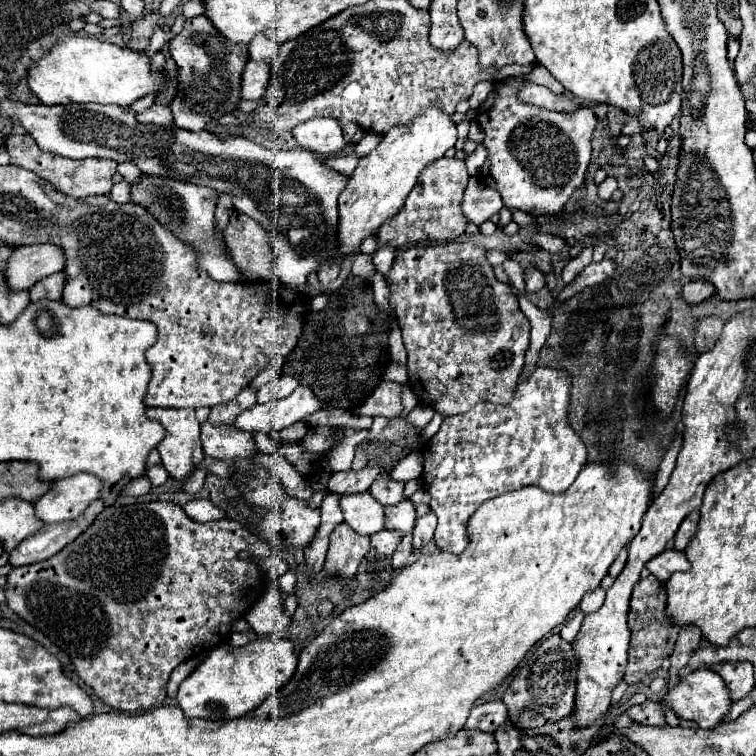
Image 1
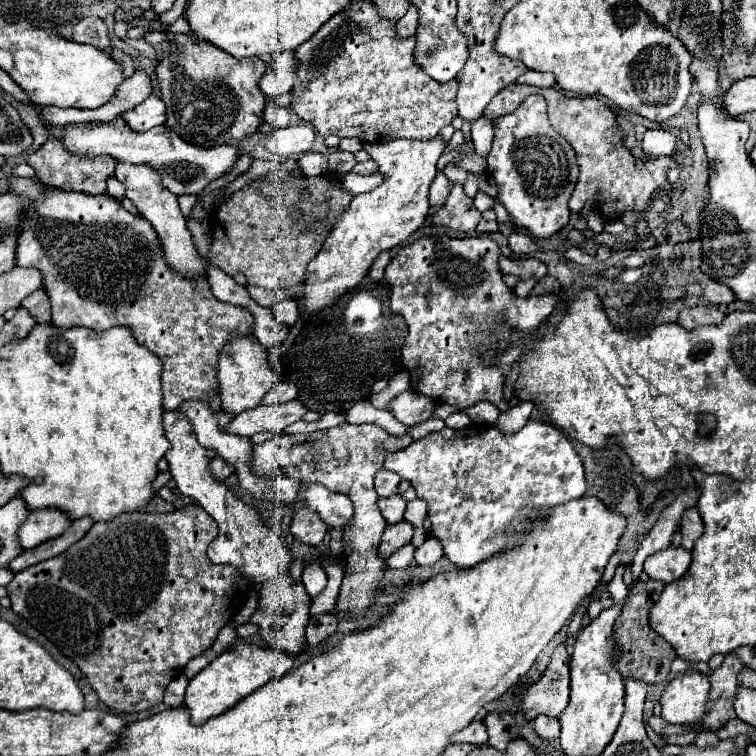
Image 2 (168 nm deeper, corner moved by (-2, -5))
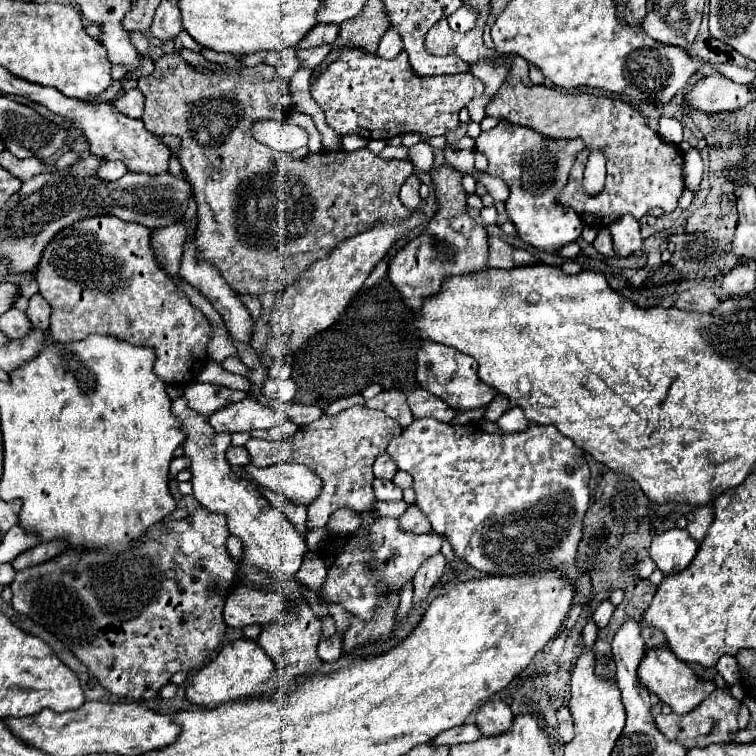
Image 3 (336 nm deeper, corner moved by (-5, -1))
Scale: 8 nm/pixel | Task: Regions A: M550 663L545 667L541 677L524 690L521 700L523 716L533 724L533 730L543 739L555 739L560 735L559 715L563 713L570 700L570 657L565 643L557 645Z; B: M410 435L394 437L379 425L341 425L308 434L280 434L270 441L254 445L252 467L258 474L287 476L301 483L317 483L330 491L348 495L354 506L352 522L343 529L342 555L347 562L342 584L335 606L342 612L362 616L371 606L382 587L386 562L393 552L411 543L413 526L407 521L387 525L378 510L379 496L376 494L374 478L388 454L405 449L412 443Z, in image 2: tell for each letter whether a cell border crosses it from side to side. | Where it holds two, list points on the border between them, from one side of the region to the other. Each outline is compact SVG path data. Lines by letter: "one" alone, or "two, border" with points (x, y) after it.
A: two, border (558, 719), (549, 717), (546, 714), (539, 714), (532, 722)
B: two, border (387, 525), (380, 536), (376, 549), (376, 554), (385, 563)

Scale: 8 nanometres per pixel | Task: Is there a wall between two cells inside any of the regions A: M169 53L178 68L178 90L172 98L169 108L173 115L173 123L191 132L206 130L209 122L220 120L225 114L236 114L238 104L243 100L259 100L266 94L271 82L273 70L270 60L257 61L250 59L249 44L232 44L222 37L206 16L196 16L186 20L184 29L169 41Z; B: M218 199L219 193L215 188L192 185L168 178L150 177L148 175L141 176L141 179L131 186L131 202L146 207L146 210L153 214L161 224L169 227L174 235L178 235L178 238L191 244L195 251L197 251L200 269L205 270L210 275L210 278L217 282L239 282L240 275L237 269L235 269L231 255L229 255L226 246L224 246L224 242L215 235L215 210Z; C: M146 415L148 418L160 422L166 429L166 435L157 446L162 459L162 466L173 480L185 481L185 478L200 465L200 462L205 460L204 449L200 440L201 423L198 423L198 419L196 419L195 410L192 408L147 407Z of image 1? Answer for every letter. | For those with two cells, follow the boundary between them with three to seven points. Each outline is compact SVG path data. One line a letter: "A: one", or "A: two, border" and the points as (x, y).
A: two, border (250, 60), (245, 64), (241, 74), (240, 95), (243, 99)
B: one
C: one

